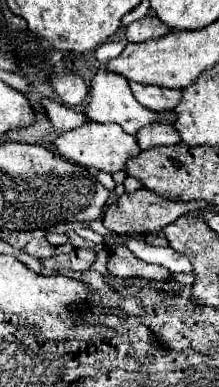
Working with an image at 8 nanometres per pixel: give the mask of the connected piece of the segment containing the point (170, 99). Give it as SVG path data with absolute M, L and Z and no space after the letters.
M130 80L130 89L132 89L132 95L136 97L136 101L152 111L174 109L182 97L182 93L178 89L160 87L160 85L142 85L142 83L132 80Z

